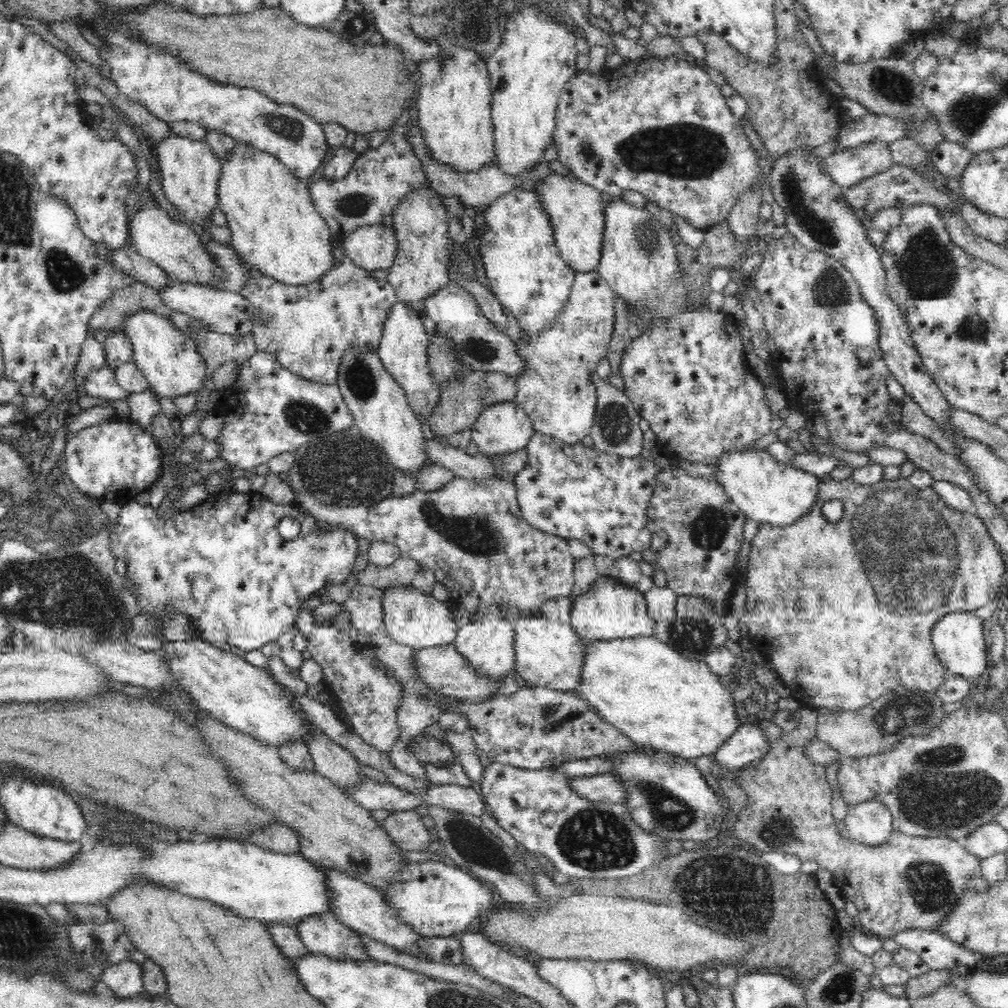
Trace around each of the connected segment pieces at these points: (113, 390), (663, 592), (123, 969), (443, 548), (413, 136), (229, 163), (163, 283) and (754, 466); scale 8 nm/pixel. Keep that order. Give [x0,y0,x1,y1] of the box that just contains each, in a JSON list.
[[81,368,131,400],[645,587,678,632],[101,960,145,998],[293,478,576,618],[406,123,516,213],[219,142,334,286],[114,245,174,293],[715,447,821,527]]

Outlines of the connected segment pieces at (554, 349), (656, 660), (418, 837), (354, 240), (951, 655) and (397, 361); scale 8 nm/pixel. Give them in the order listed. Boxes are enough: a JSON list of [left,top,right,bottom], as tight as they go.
[[513,270,616,445],[575,637,742,761],[382,810,436,851],[340,223,400,271],[932,612,992,680],[377,302,444,420]]

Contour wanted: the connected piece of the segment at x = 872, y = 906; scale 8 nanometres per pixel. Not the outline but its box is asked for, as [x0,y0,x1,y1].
[732,707,983,939]

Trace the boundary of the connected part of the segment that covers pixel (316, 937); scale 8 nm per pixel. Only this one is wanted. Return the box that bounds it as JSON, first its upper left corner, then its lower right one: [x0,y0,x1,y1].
[296,912,374,961]

